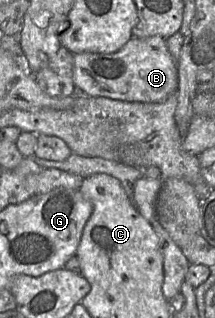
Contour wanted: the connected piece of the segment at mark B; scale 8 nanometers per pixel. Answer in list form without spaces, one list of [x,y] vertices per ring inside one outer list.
[[[133,36],[122,49],[114,53],[74,54],[73,81],[77,90],[91,97],[161,103],[177,92],[178,63],[169,52],[166,39],[160,36]]]

